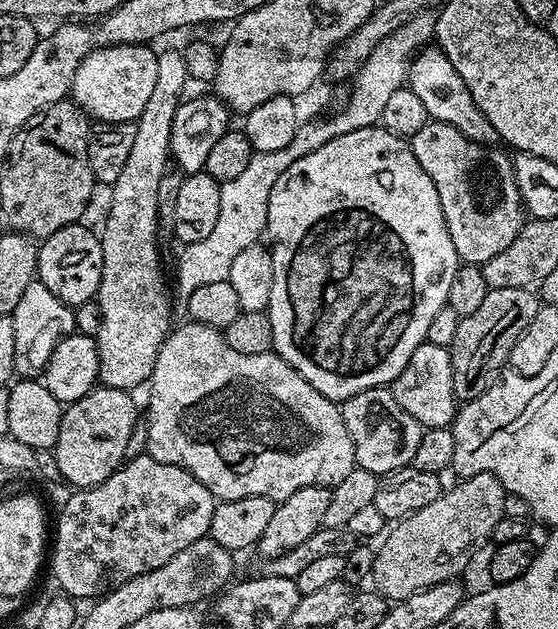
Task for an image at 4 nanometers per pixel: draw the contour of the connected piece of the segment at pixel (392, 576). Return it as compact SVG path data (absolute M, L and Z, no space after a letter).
M488 472L455 483L459 484L452 488L450 485L439 495L437 502L429 502L425 510L417 510L412 516L398 521L392 527L395 529L382 537L383 545L378 545L375 553L371 580L374 591L387 597L388 601L398 602L446 580L462 577L475 551L491 540L493 526L497 526L504 516L508 492L496 476Z

